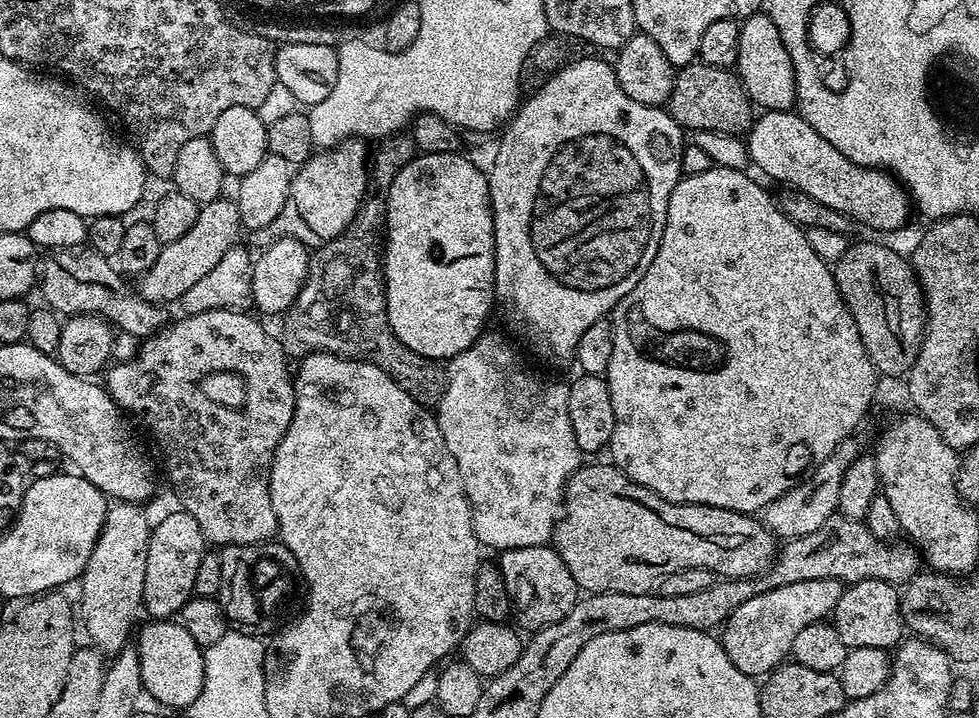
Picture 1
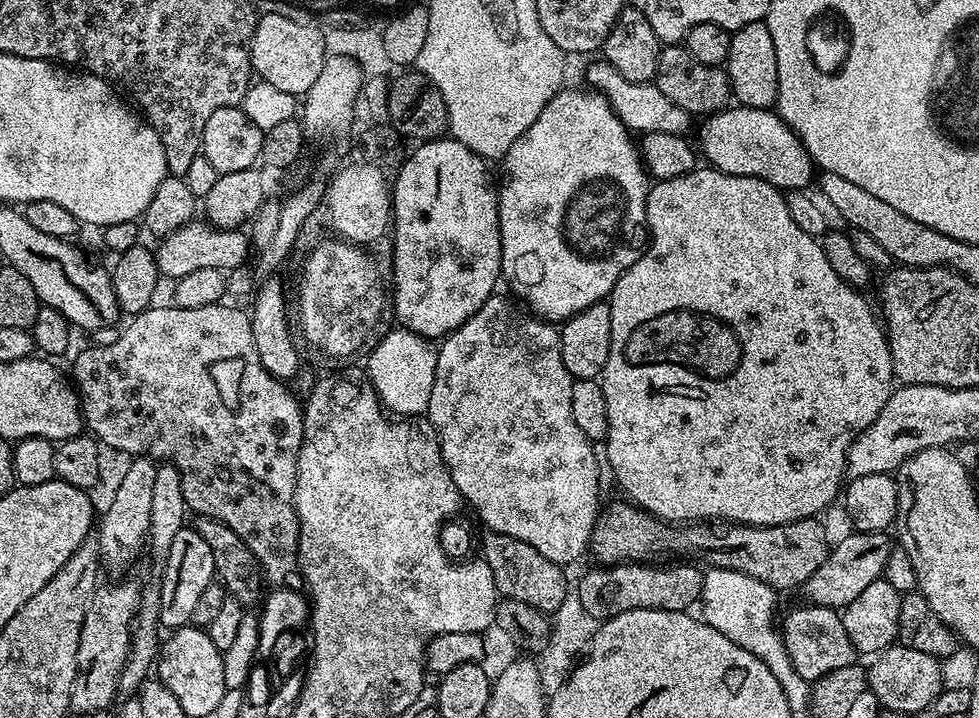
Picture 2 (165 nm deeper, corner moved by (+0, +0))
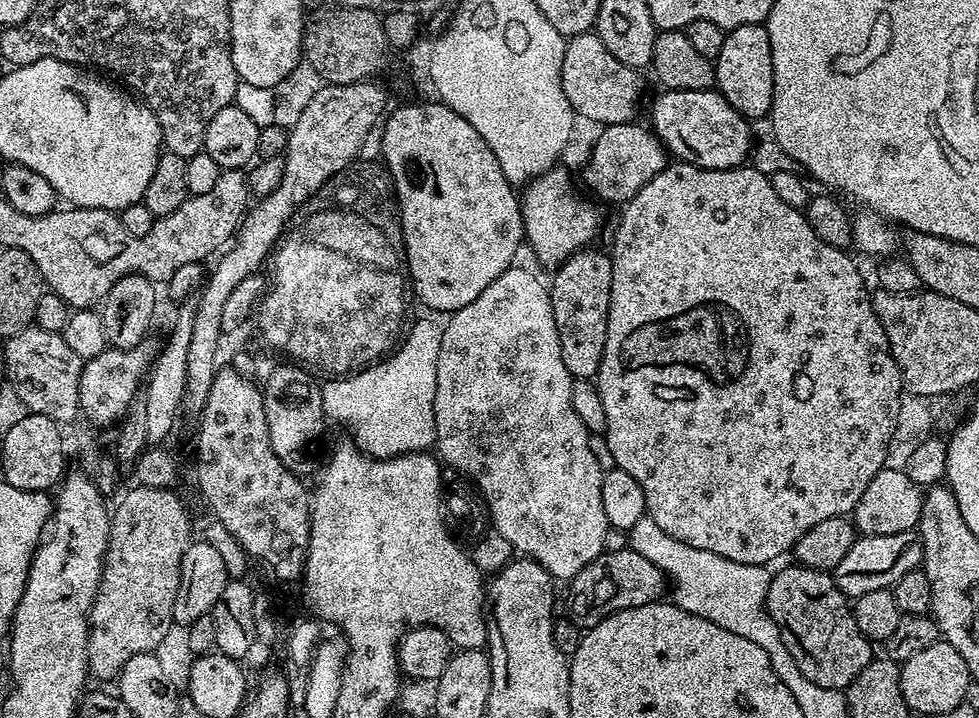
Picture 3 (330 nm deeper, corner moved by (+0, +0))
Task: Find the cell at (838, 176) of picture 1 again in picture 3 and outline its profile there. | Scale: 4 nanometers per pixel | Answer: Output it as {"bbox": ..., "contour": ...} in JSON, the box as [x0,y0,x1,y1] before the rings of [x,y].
{"bbox":[650,90,754,170],"contour":[[[664,90],[661,93],[652,104],[650,127],[677,161],[699,168],[726,170],[739,168],[749,159],[754,143],[754,135],[752,136],[751,130],[748,129],[749,121],[738,110],[734,110],[730,102],[726,102],[719,90]]]}

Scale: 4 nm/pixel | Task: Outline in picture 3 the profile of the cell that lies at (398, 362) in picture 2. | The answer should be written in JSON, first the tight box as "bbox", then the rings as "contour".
{"bbox":[320,320,442,460],"contour":[[[416,320],[410,328],[411,324],[391,354],[355,374],[325,379],[320,390],[325,417],[329,421],[337,420],[338,423],[345,424],[352,431],[351,439],[356,447],[368,456],[375,456],[377,460],[389,460],[392,456],[401,456],[407,452],[427,452],[436,443],[434,390],[438,350],[442,346],[442,328],[432,320]]]}

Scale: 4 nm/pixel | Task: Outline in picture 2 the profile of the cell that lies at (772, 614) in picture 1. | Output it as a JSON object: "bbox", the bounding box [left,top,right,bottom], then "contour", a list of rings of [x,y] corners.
{"bbox":[802,530,894,610],"contour":[[[852,530],[849,533],[849,536],[831,545],[826,562],[822,562],[822,566],[818,566],[818,570],[814,570],[814,574],[810,574],[810,578],[802,585],[802,592],[808,595],[805,596],[807,603],[842,610],[854,602],[854,598],[858,598],[858,594],[862,594],[870,582],[883,577],[886,558],[890,558],[894,547],[893,537],[891,540],[888,532]]]}

